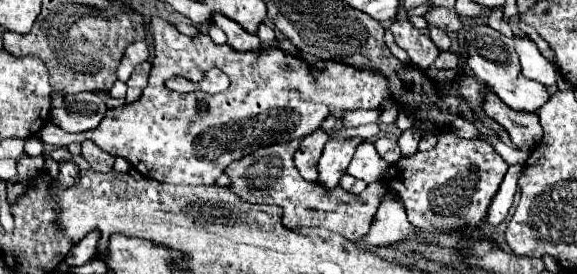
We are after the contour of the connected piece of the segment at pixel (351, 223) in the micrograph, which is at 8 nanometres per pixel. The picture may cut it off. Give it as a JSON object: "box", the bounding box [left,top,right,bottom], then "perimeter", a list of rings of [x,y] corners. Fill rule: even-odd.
{"box":[226,141,388,241],"perimeter":[[[300,141],[262,147],[250,155],[230,163],[226,167],[226,175],[232,181],[230,191],[248,203],[278,205],[280,209],[284,209],[284,227],[288,227],[288,229],[322,227],[322,229],[338,233],[350,241],[364,237],[370,229],[370,221],[376,215],[382,197],[388,191],[386,183],[382,183],[382,181],[372,183],[360,195],[348,193],[342,187],[328,191],[318,183],[308,183],[300,177],[296,165],[294,165],[294,153],[298,151],[298,145],[300,145]],[[260,177],[262,177],[262,187],[260,187],[260,195],[256,195],[252,181],[258,181]],[[288,183],[290,183],[290,187],[288,187]]]}

